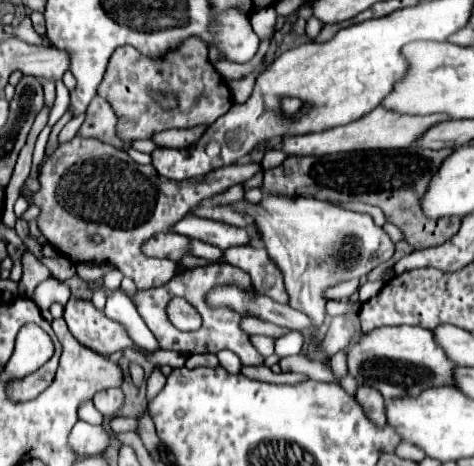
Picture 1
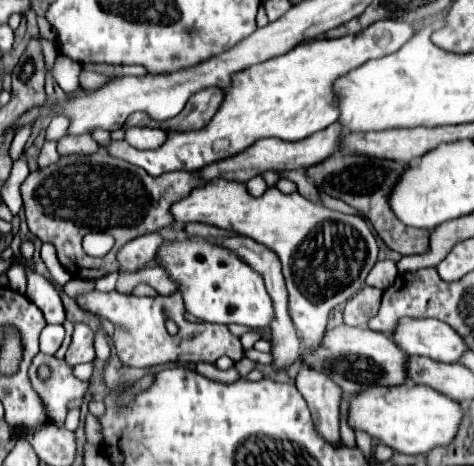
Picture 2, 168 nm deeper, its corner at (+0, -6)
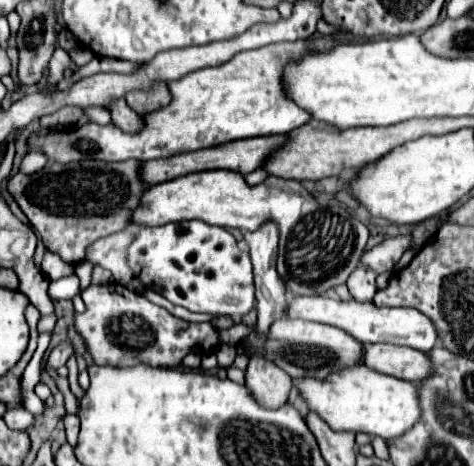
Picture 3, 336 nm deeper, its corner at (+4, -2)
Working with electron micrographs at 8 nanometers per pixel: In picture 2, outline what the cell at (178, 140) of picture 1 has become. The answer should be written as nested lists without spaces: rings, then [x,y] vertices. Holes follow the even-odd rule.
[[[125,128],[125,140],[139,148],[139,150],[147,150],[147,148],[159,148],[159,144],[163,144],[167,138],[167,134],[163,130],[155,130],[155,128]]]

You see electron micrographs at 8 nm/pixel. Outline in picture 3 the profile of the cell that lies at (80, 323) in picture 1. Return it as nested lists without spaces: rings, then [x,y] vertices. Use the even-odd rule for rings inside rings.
[[[65,340],[65,342],[61,342],[59,346],[55,346],[55,348],[51,350],[47,362],[49,362],[51,368],[57,370],[57,368],[63,366],[73,354],[75,354],[75,346],[73,346],[73,342],[71,342],[71,340]]]

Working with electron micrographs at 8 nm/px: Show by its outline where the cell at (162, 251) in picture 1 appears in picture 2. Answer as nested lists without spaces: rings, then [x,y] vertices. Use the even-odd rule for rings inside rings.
[[[143,234],[137,240],[127,242],[117,256],[119,270],[127,270],[127,272],[143,270],[145,264],[153,260],[161,244],[163,244],[163,238],[159,234]]]

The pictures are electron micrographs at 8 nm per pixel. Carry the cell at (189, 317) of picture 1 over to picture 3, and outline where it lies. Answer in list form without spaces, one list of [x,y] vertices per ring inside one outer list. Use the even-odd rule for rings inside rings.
[[[51,160],[35,174],[17,172],[9,178],[7,188],[29,218],[29,224],[43,238],[45,248],[59,254],[63,262],[77,266],[85,260],[87,248],[95,240],[127,228],[133,210],[141,204],[143,192],[151,184],[143,182],[139,160],[79,160],[71,164]]]

